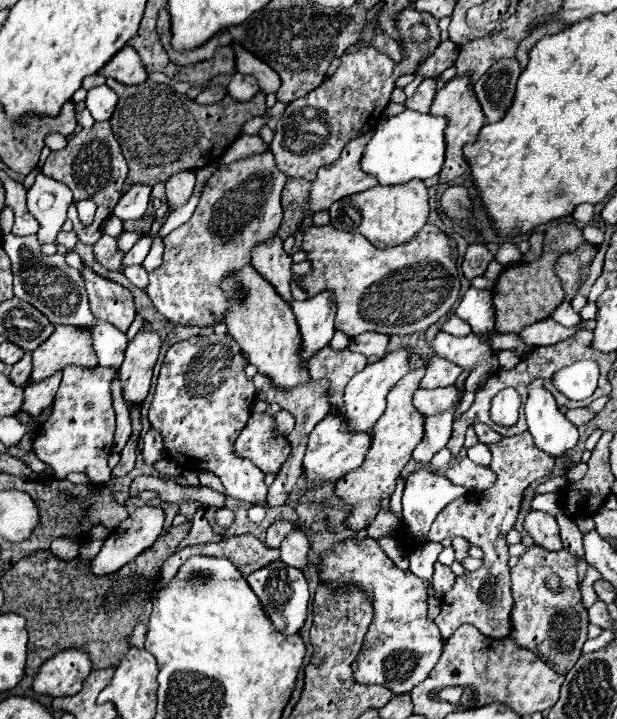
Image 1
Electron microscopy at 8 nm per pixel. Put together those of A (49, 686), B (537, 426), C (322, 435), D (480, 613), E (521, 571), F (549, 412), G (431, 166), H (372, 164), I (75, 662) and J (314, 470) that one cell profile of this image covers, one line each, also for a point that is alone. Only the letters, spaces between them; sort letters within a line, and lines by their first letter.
A I
B F
C J
D
E
G H

